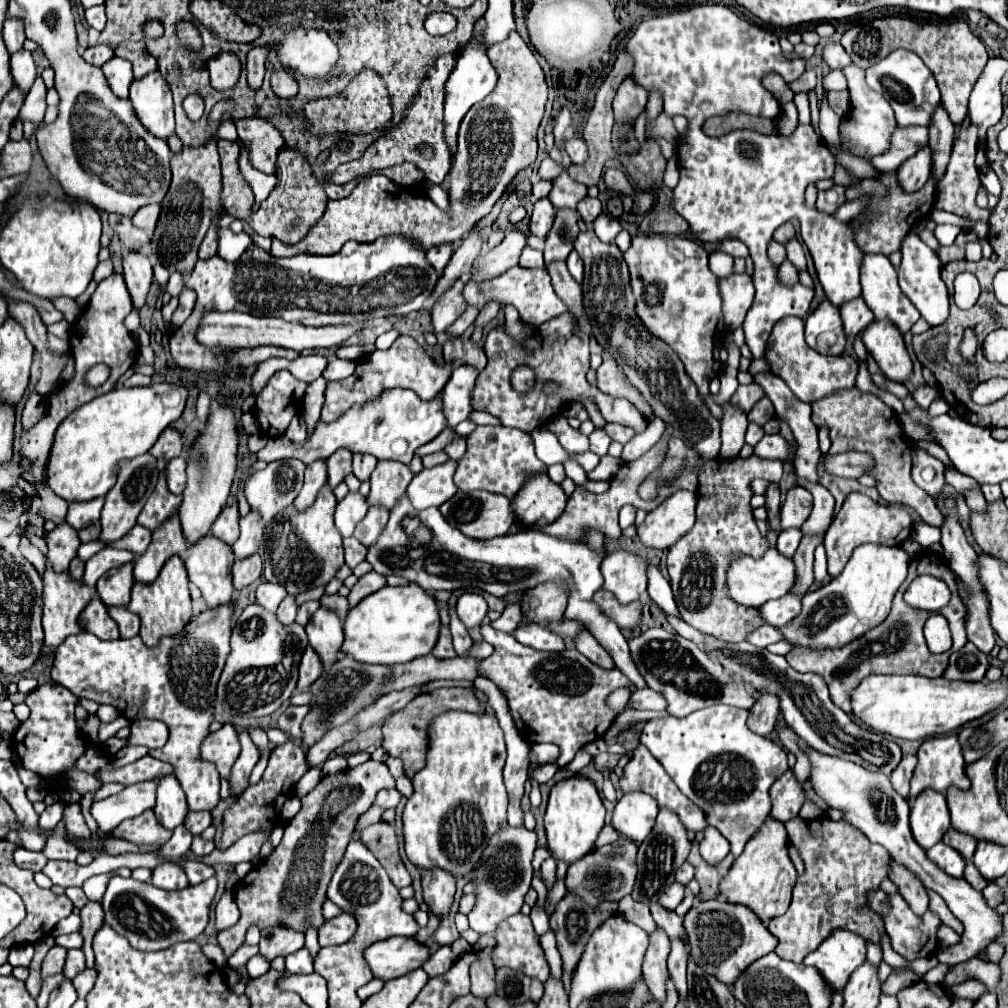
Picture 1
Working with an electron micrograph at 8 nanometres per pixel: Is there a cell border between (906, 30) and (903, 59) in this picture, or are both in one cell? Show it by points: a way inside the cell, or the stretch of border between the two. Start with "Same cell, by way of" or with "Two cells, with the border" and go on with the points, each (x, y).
Two cells, with the border (866, 71), (869, 66), (880, 62), (893, 50), (904, 48), (915, 52), (917, 56), (921, 57), (927, 68), (934, 74), (936, 82)

